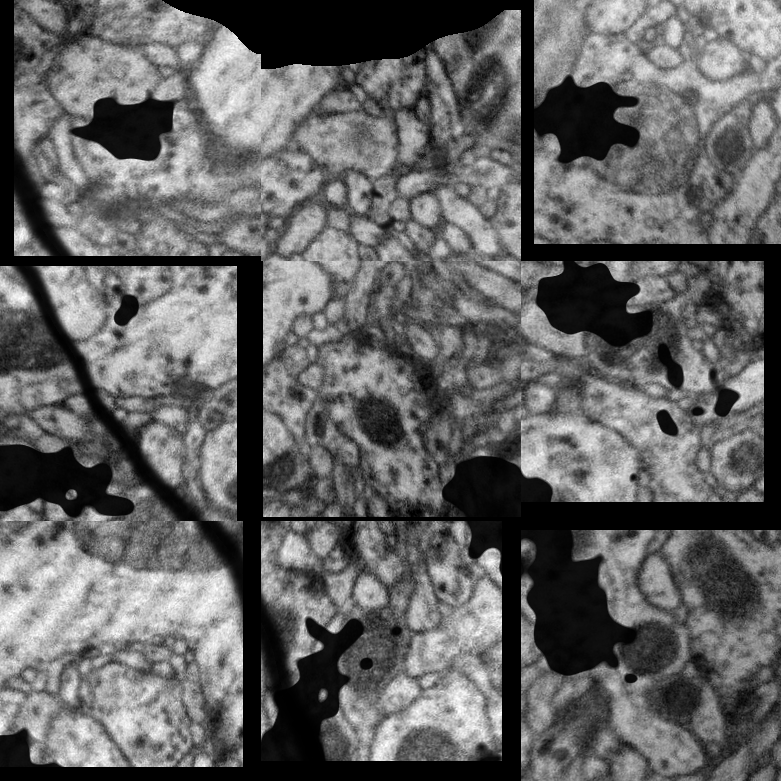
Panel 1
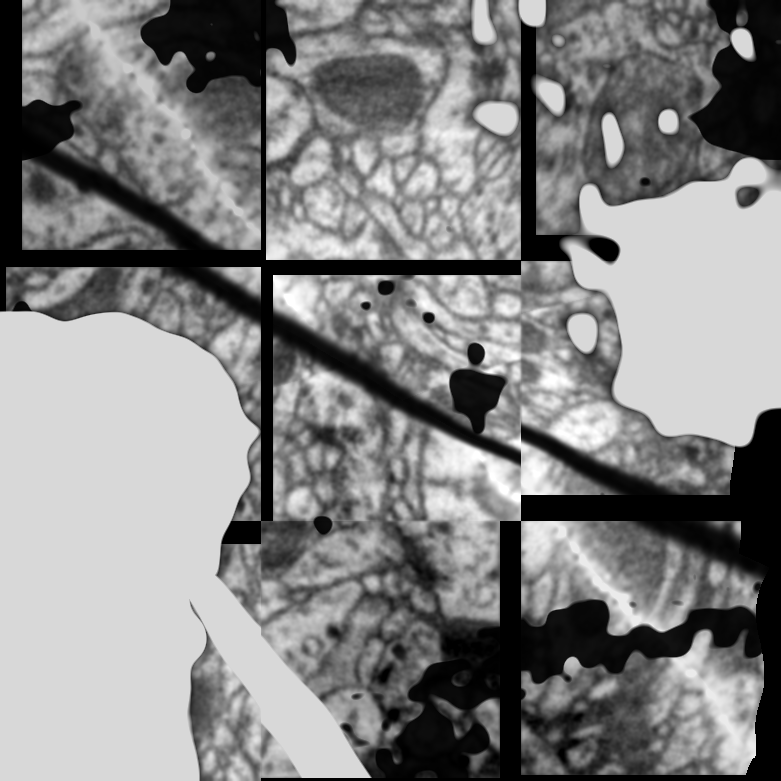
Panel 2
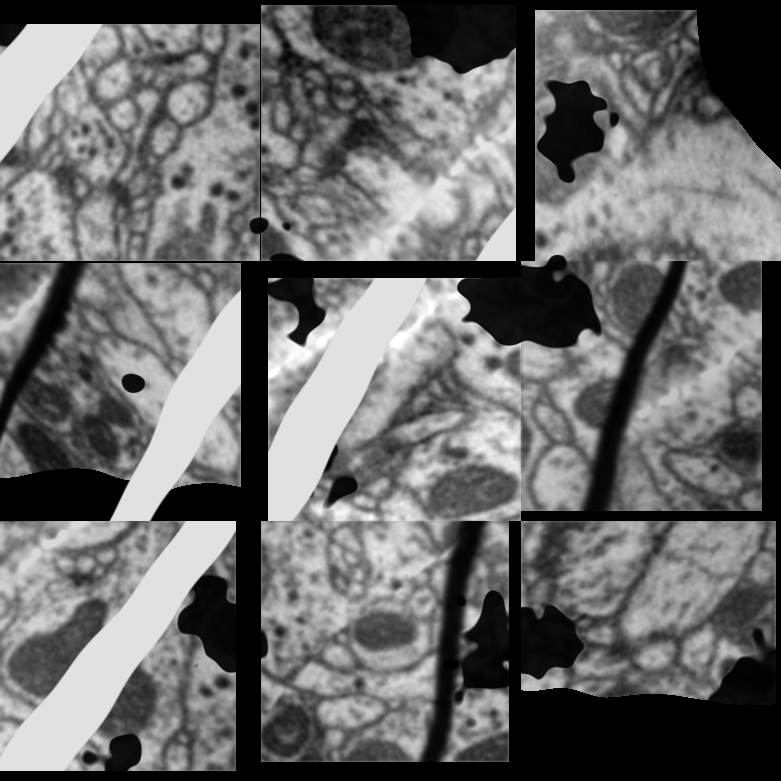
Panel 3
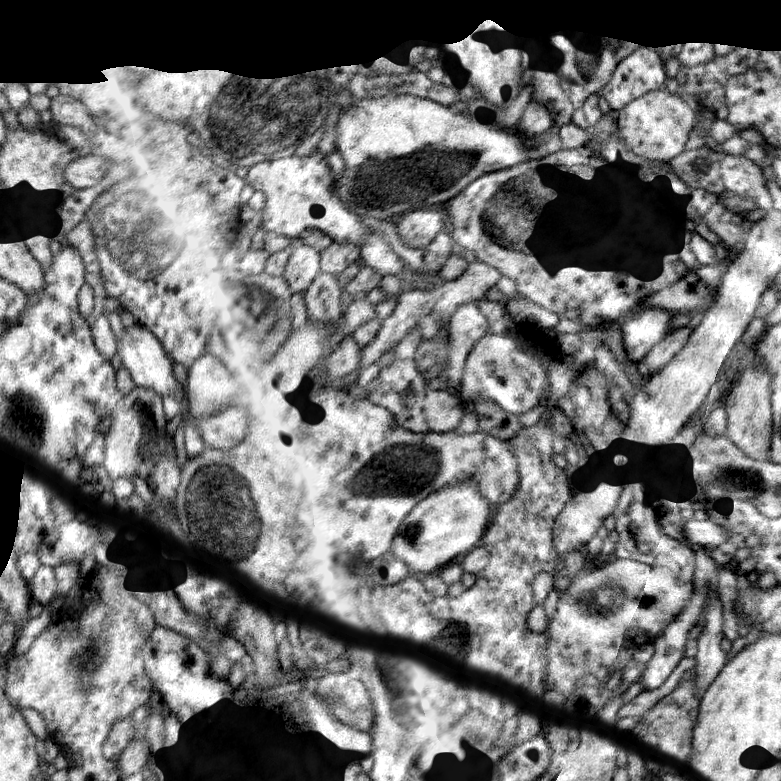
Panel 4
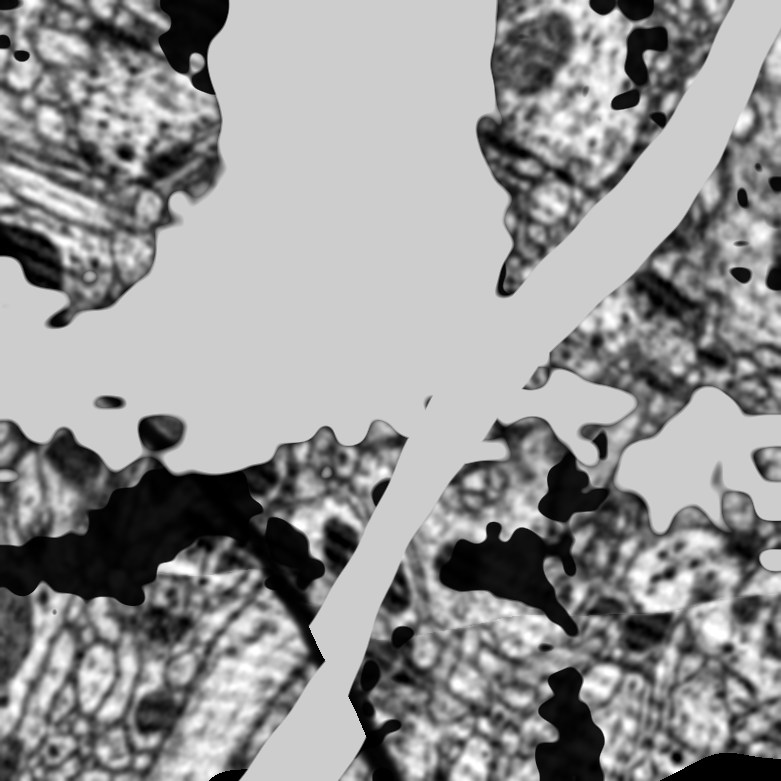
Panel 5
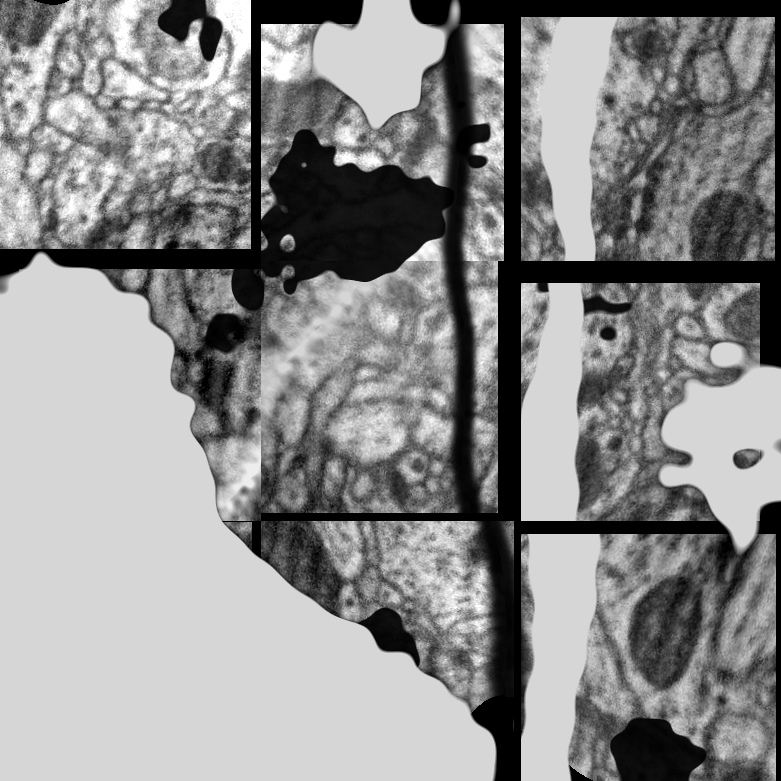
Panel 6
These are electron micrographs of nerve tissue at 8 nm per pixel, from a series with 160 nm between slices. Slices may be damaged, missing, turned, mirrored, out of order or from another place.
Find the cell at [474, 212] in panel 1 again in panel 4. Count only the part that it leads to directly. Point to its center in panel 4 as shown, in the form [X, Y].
[296, 201]

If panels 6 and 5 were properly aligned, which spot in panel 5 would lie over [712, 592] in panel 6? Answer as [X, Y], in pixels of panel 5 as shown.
[740, 574]

